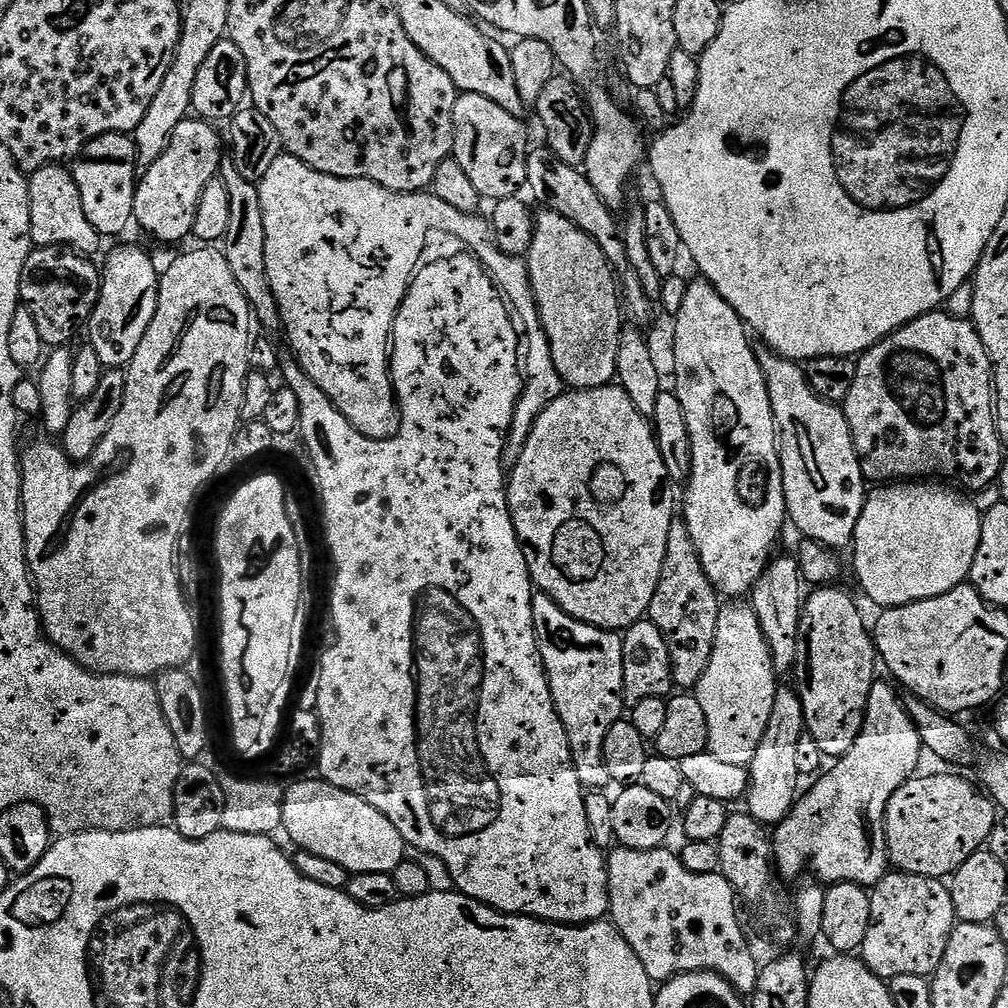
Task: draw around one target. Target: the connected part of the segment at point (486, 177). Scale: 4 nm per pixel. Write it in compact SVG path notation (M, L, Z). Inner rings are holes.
M463 92L455 102L455 146L453 159L458 161L470 182L478 190L481 199L497 202L515 197L527 183L528 177L528 132L525 126L502 105L492 100L491 95Z

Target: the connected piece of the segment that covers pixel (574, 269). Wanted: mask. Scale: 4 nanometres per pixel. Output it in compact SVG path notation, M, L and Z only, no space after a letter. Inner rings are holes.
M541 211L535 217L535 232L533 234L533 242L526 255L526 263L528 265L528 277L533 286L538 285L538 307L540 309L540 323L546 326L548 334L548 346L552 349L552 361L556 367L556 373L559 374L561 381L569 389L579 390L581 388L602 388L611 385L617 379L616 363L618 362L619 342L622 333L622 325L620 326L620 312L622 316L622 296L618 291L618 280L614 275L614 269L608 263L606 254L602 254L602 250L598 246L598 242L594 242L594 238L590 238L578 226L574 226L566 218L562 218L562 214L557 212Z

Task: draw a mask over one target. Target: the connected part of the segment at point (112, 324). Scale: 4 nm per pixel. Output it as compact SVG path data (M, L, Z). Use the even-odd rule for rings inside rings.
M132 244L114 249L102 263L98 302L87 322L86 333L87 343L94 354L98 354L105 369L127 369L134 354L138 354L138 346L142 346L142 338L150 322L154 322L154 314L158 310L160 277L155 262Z

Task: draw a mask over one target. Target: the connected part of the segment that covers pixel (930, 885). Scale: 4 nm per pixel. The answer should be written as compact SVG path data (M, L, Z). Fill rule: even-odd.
M892 870L876 883L870 895L870 926L862 949L866 967L885 982L898 974L931 977L942 962L952 929L958 923L951 887L943 879Z

